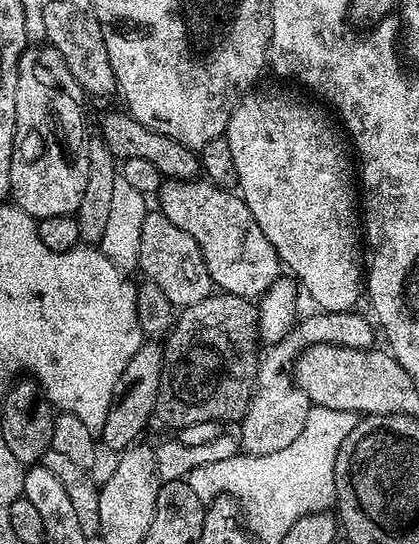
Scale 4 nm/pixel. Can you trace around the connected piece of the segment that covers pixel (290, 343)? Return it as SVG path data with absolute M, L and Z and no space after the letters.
M313 311L310 317L304 317L294 324L286 337L268 346L260 354L257 381L253 385L253 400L249 402L249 409L239 422L240 448L248 456L271 455L271 451L280 451L299 436L299 431L303 431L303 423L307 423L311 402L309 396L298 387L289 370L300 354L313 345L346 345L352 349L365 349L374 344L374 322L368 316L360 317L357 311Z

